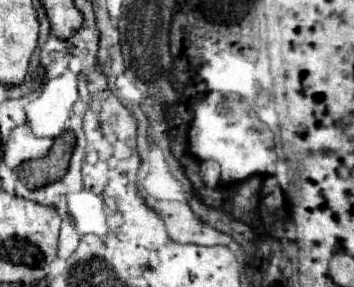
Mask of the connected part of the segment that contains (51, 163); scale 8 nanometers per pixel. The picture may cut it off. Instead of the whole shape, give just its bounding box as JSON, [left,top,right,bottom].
[21,132,75,190]

